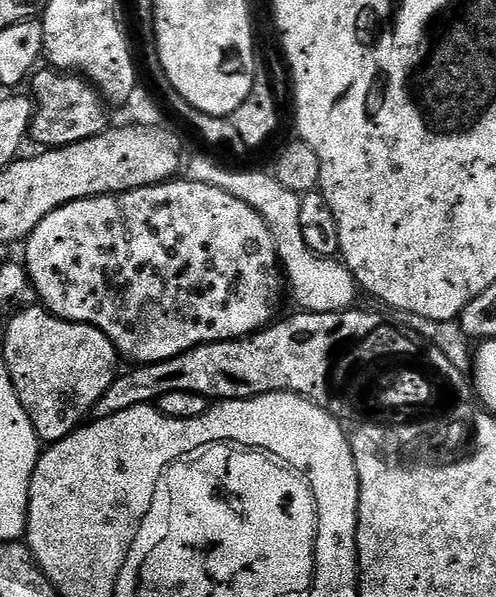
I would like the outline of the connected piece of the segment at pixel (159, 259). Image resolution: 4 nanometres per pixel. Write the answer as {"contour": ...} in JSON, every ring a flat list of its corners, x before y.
{"contour":[[173,178,149,188,118,192,115,196,95,196,64,204,58,210,46,214,46,218,38,222,38,226,28,235,23,245,25,248,22,263,28,269,32,285,36,287,39,303,64,320,89,324,102,330,102,334,110,338,117,353,123,359,125,356,132,360,128,362,153,364,166,358,174,358,194,346,213,344,219,340,241,340,243,336,250,336,261,328,268,327,277,315,275,312,276,303,280,300,280,284,282,288,282,265,268,223,249,204,242,202,242,198,234,198,234,194,222,190,217,184,203,184,191,178,180,179]]}

